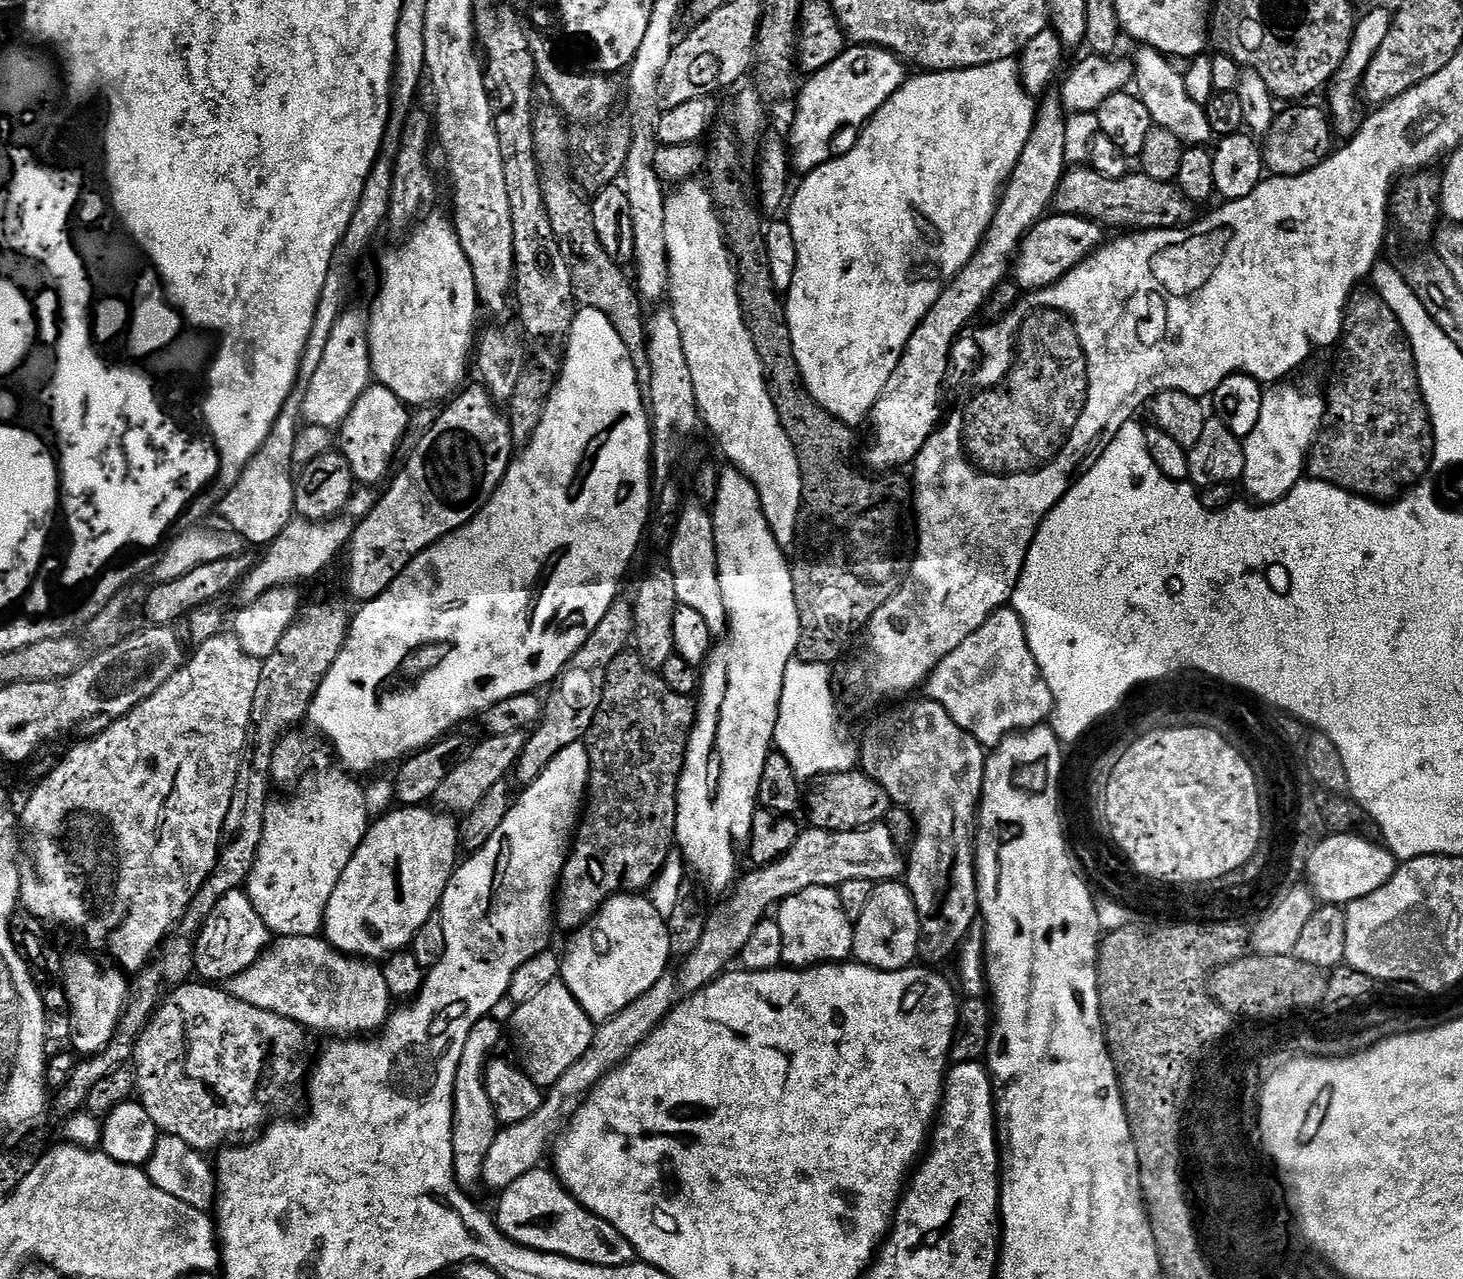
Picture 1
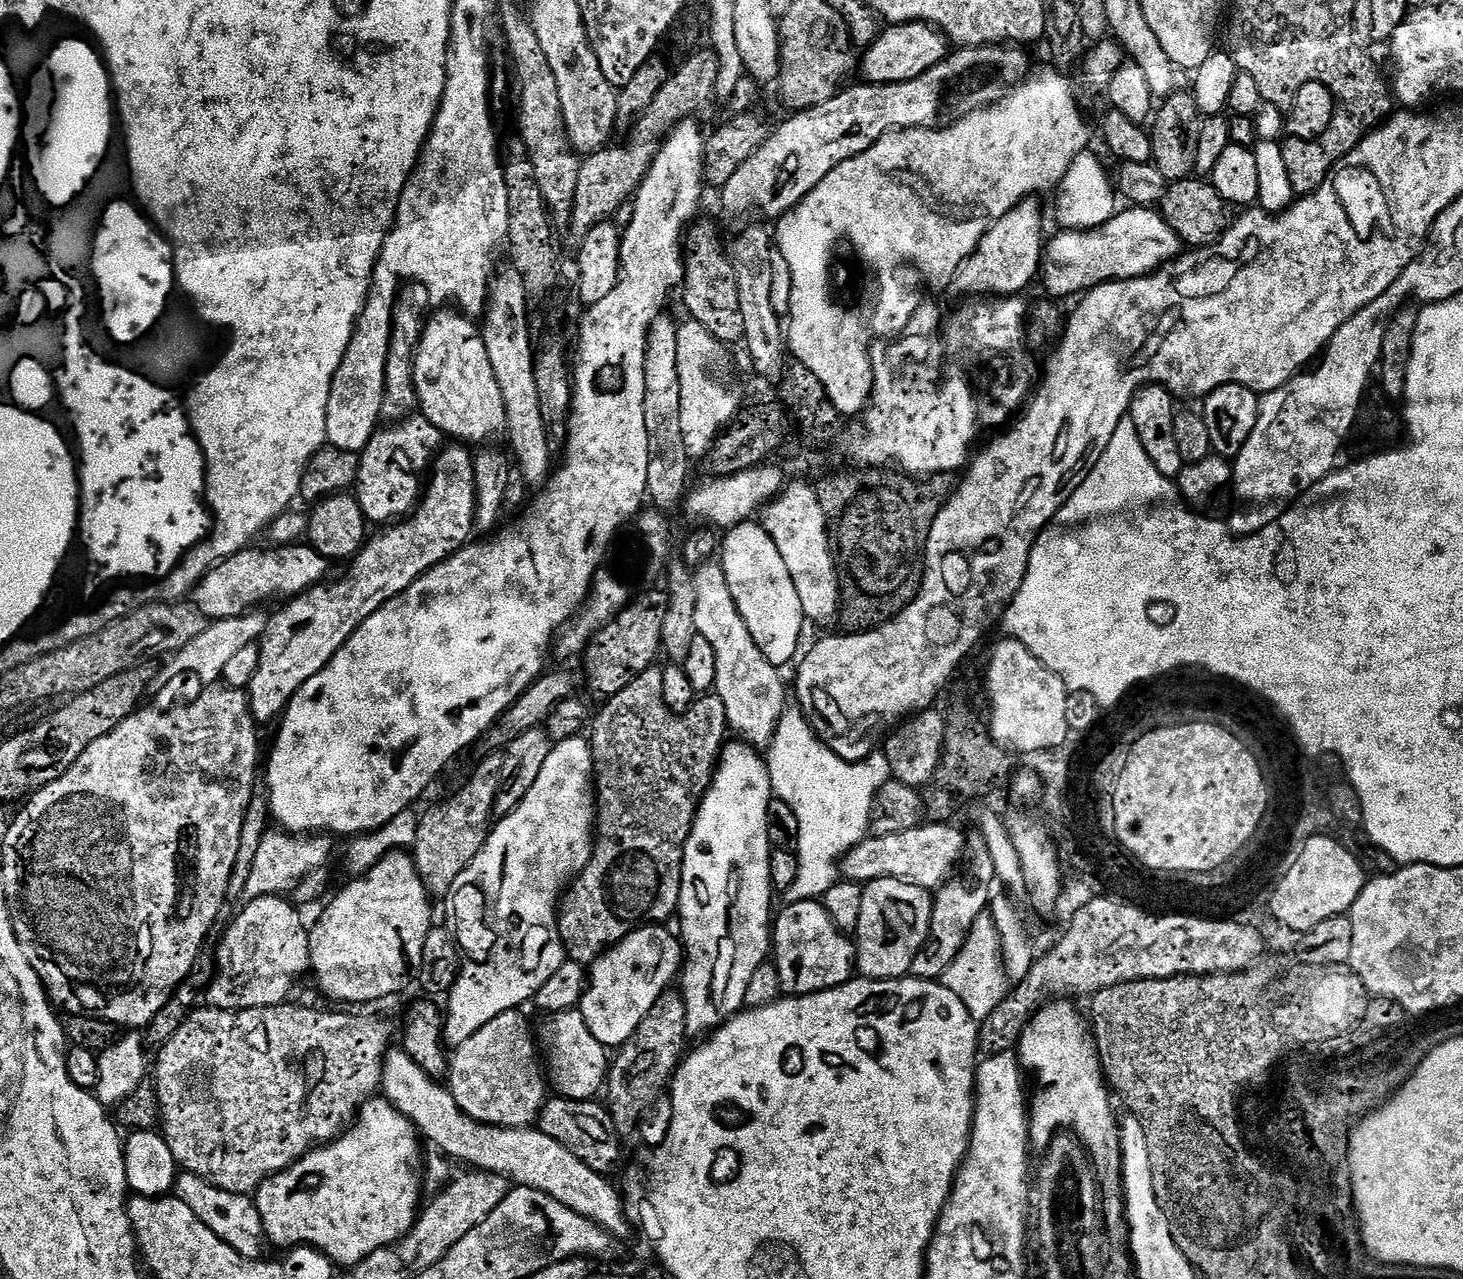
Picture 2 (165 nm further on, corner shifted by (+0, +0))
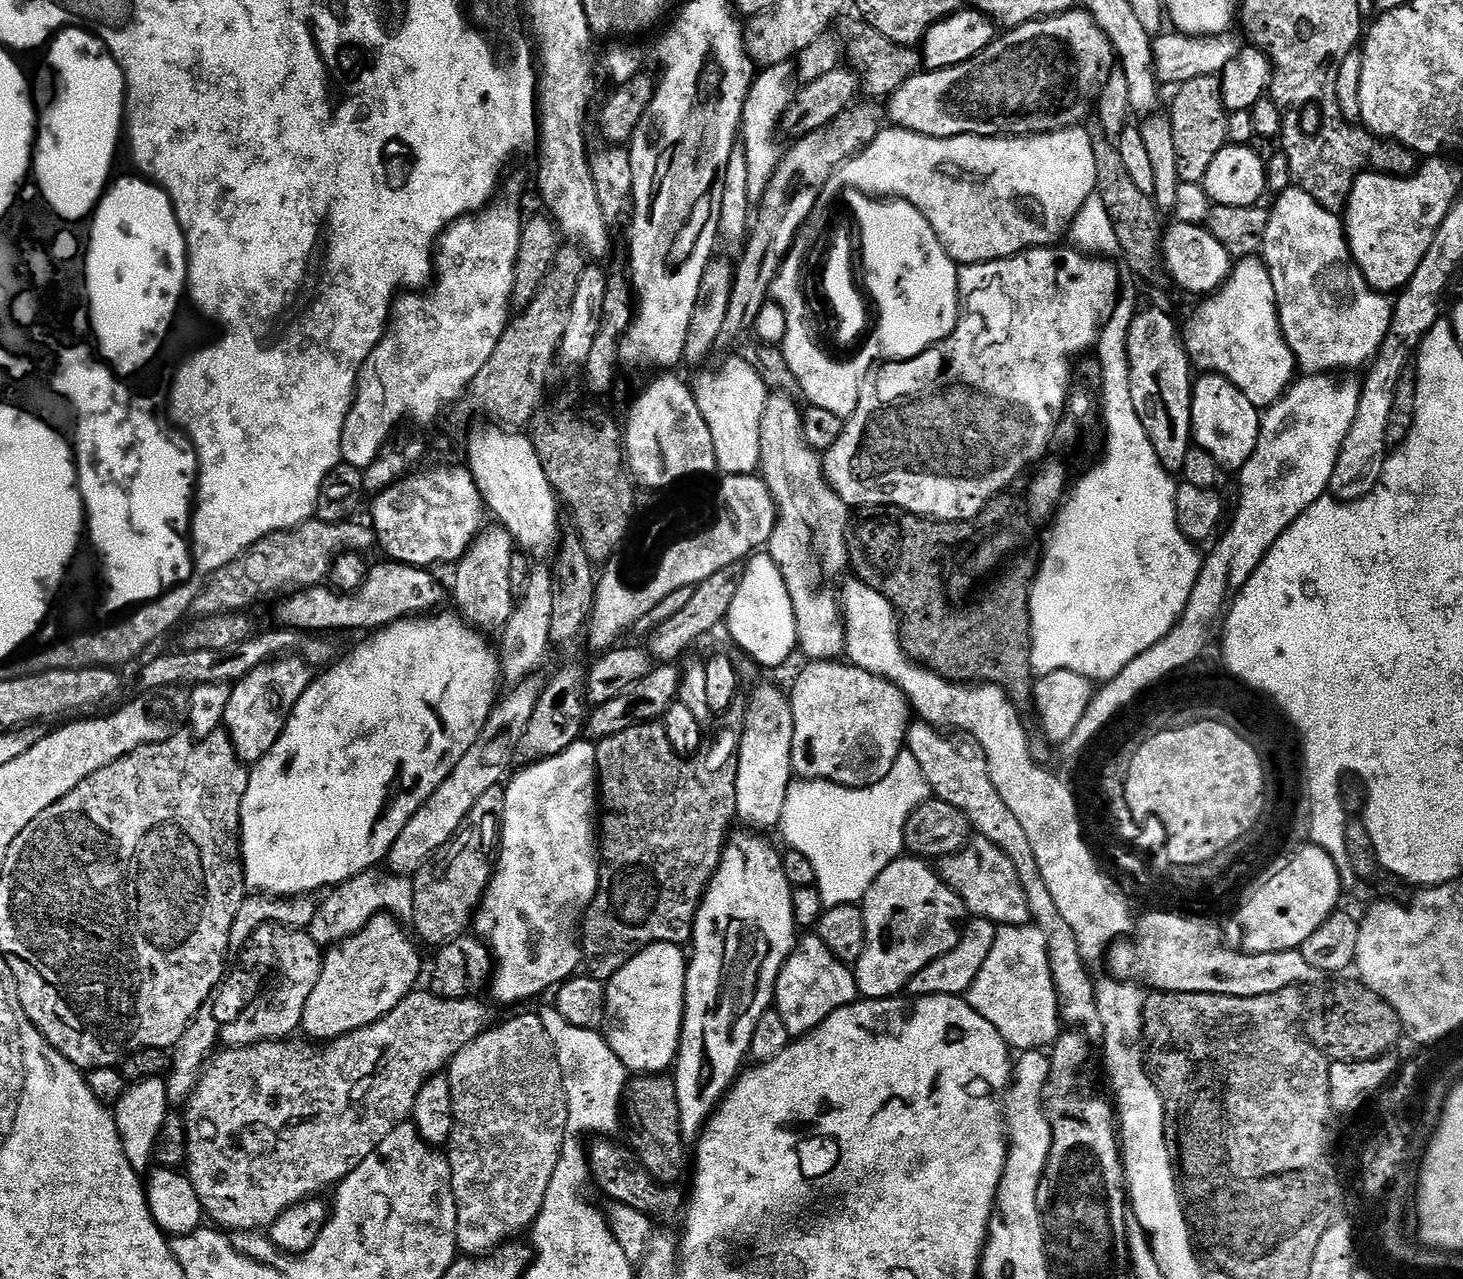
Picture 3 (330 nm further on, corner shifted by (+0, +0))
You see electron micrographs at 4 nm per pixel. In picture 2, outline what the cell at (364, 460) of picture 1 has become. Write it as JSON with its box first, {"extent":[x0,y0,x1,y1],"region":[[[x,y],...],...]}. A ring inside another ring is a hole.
{"extent":[354,414,442,526],"region":[[[413,414],[403,422],[381,427],[372,435],[364,451],[359,453],[360,478],[354,485],[354,495],[362,506],[365,521],[372,523],[373,520],[376,526],[384,526],[407,517],[415,509],[422,499],[422,481],[441,451],[440,440],[442,441],[442,433],[422,414]]]}

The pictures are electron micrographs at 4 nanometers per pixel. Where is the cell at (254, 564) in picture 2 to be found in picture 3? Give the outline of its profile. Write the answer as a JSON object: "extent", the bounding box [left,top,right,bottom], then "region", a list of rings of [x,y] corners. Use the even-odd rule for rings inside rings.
{"extent":[276,558,446,634],"region":[[[388,558],[385,564],[373,563],[362,586],[353,592],[341,592],[331,586],[301,588],[285,595],[276,608],[276,620],[281,629],[295,630],[297,633],[324,634],[329,628],[336,632],[341,628],[348,632],[351,628],[384,628],[406,616],[418,616],[439,609],[446,596],[446,588],[436,584],[433,574],[427,568],[415,568],[413,564],[397,564]]]}

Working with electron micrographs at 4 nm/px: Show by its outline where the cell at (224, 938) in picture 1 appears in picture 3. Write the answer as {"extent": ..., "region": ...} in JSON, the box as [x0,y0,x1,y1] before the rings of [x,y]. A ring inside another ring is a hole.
{"extent":[219,928,322,1046],"region":[[[288,928],[274,940],[276,952],[272,974],[266,987],[236,1022],[221,1027],[219,1039],[228,1046],[259,1044],[261,1040],[279,1040],[293,1035],[304,1019],[306,998],[314,994],[322,967],[322,948],[306,930]]]}

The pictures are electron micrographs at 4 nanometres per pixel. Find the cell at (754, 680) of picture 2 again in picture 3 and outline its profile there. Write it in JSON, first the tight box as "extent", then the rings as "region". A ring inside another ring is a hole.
{"extent":[736,684,794,830],"region":[[[760,684],[748,696],[748,709],[744,712],[744,724],[740,728],[740,757],[736,775],[736,814],[752,830],[775,829],[782,818],[782,806],[786,806],[786,794],[792,785],[792,747],[794,746],[794,714],[791,699],[772,684]]]}

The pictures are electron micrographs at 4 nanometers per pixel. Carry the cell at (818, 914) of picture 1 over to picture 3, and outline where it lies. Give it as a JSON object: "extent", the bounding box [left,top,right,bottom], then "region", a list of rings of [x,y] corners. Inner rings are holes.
{"extent":[774,934,857,1038],"region":[[[814,934],[801,935],[778,974],[774,997],[774,1009],[781,1015],[790,1036],[799,1038],[806,1035],[823,1020],[830,1018],[834,1010],[855,1004],[857,999],[855,971],[834,958],[822,938]]]}

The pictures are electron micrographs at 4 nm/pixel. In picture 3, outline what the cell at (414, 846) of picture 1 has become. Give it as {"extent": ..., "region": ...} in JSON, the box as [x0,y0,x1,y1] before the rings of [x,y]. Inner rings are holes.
{"extent":[302,914,420,1042],"region":[[[391,914],[372,916],[370,922],[366,922],[353,936],[337,940],[323,953],[318,986],[314,986],[314,994],[306,998],[304,1007],[302,1032],[305,1032],[305,1037],[316,1042],[337,1040],[339,1036],[381,1020],[413,992],[420,980],[420,952],[416,949],[417,941],[411,935],[408,937],[403,927],[405,925]]]}

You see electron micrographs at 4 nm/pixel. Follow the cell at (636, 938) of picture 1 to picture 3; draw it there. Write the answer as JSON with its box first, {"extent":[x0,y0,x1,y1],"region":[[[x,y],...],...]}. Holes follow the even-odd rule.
{"extent":[602,944,688,1074],"region":[[[648,944],[637,956],[630,958],[622,970],[618,970],[606,981],[606,1019],[602,1028],[609,1046],[629,1073],[664,1074],[675,1065],[676,1054],[680,1050],[680,1031],[684,1025],[684,987],[687,977],[688,960],[681,945]]]}

